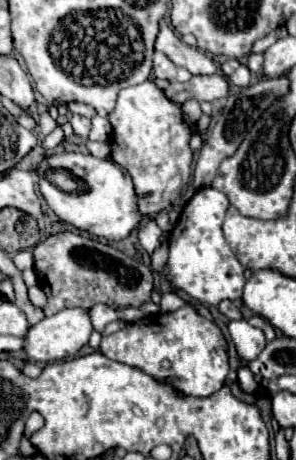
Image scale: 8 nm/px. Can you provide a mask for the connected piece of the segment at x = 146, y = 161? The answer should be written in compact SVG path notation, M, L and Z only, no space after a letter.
M147 80L119 92L115 110L109 114L109 122L113 124L111 158L133 176L135 190L141 196L139 210L145 216L139 226L139 242L147 250L147 254L153 254L161 244L167 242L167 234L155 224L153 218L147 216L155 216L179 198L181 188L191 176L193 154L189 150L189 138L195 130L203 130L209 126L209 116L203 116L195 128L187 126L181 108L169 102L163 90Z

